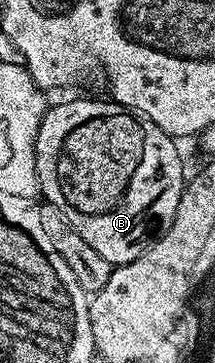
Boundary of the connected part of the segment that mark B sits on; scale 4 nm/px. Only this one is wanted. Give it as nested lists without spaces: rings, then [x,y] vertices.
[[[75,98],[72,102],[59,102],[50,107],[41,120],[41,128],[35,137],[35,167],[39,177],[39,189],[42,197],[55,205],[65,216],[67,223],[86,240],[95,251],[101,252],[105,260],[109,260],[112,267],[124,266],[141,252],[145,252],[157,241],[164,232],[173,224],[173,216],[177,216],[177,204],[181,204],[181,196],[185,185],[185,174],[183,178],[183,158],[179,155],[176,139],[171,138],[157,124],[153,124],[149,119],[144,118],[134,112],[124,112],[122,109],[115,108],[112,114],[103,114],[103,106],[99,102],[83,102]]]

